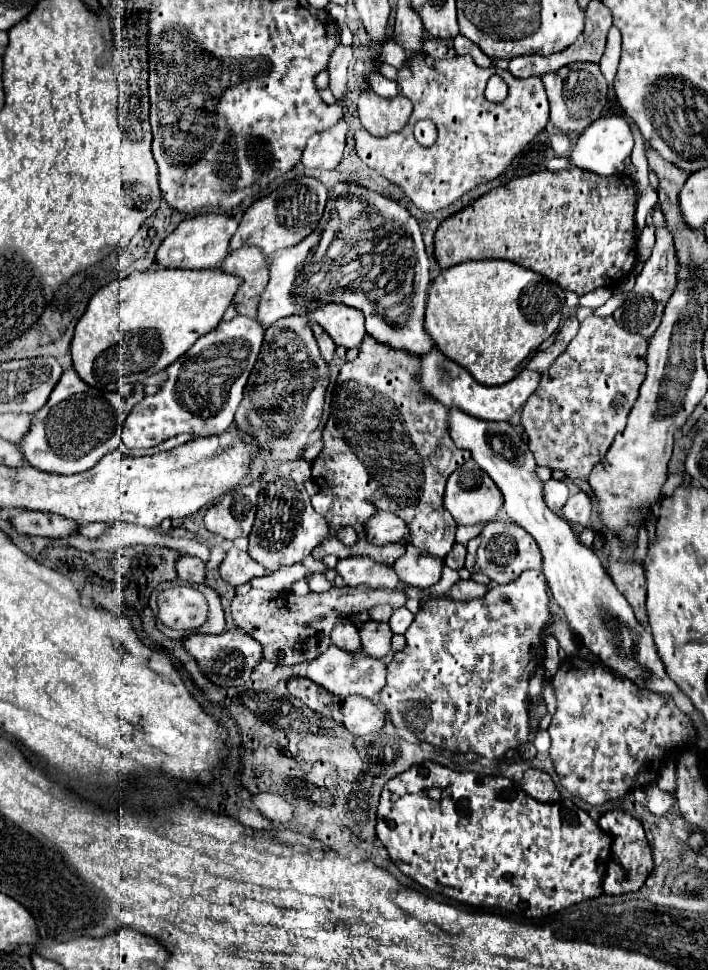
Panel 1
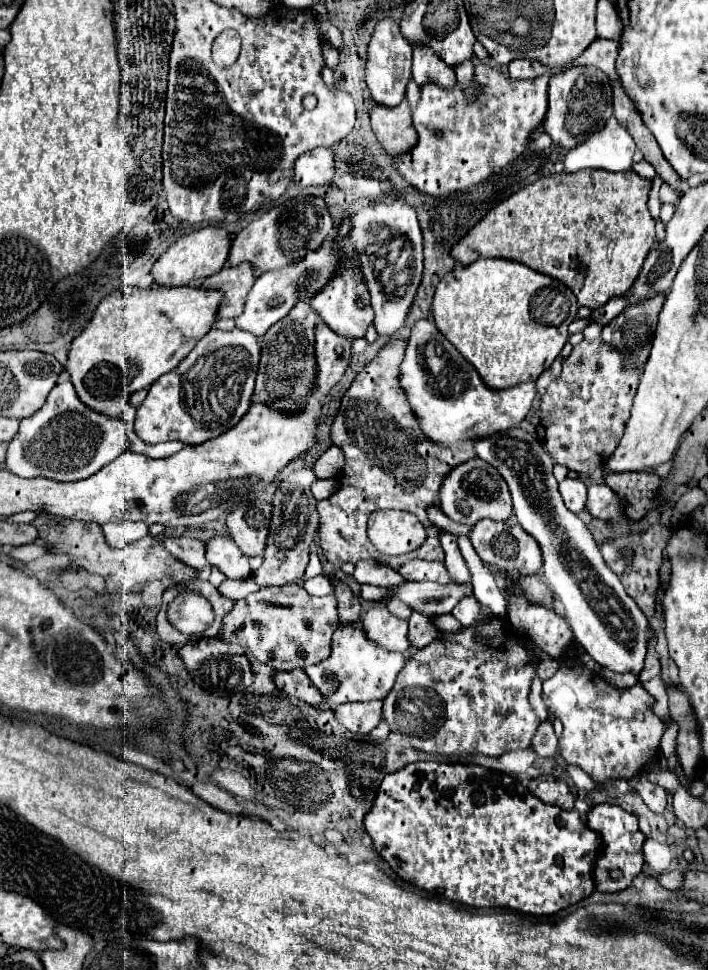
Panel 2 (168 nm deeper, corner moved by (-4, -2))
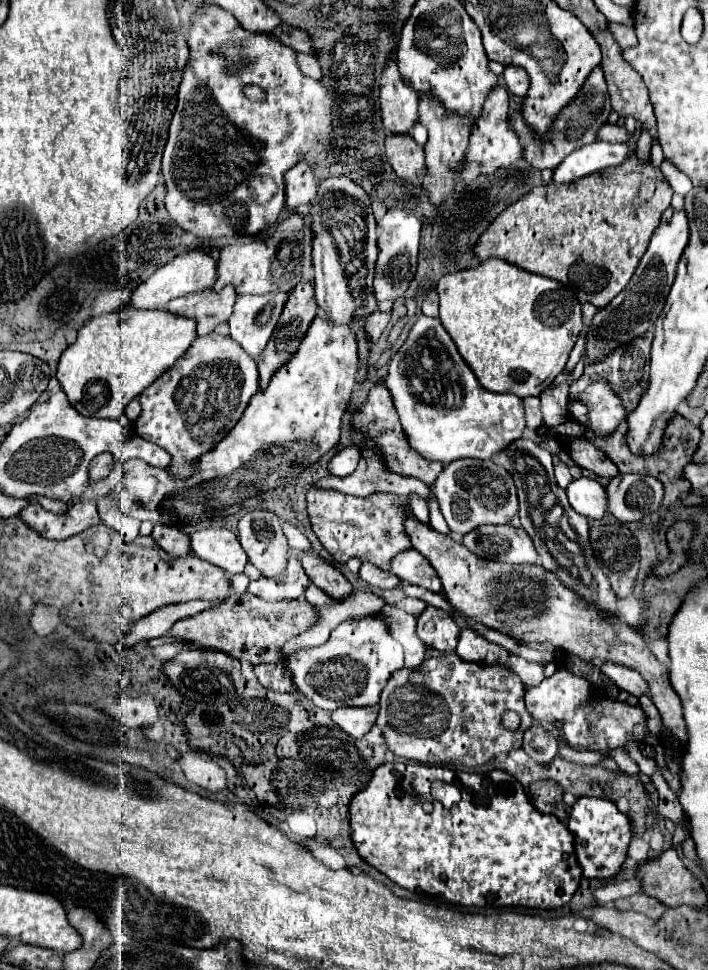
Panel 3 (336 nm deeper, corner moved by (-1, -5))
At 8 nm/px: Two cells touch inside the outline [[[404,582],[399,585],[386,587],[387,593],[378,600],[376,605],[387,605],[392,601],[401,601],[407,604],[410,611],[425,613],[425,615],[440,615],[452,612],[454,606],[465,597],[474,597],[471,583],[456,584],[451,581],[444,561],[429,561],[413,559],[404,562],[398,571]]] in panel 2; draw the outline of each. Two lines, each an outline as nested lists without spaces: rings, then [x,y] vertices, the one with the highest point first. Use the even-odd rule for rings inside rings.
[[[408,560],[399,567],[398,572],[404,581],[430,581],[444,585],[451,582],[444,561]]]
[[[404,581],[386,587],[387,593],[376,605],[387,605],[392,601],[407,604],[410,611],[425,615],[440,615],[452,612],[454,606],[465,597],[474,597],[471,583],[438,584],[430,581]]]

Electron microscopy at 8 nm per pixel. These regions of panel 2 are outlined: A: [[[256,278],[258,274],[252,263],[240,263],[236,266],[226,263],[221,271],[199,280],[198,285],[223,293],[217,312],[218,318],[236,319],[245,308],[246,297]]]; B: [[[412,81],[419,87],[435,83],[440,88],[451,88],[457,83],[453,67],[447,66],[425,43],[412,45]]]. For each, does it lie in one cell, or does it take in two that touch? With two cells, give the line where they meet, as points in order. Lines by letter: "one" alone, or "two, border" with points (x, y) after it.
A: one
B: one

